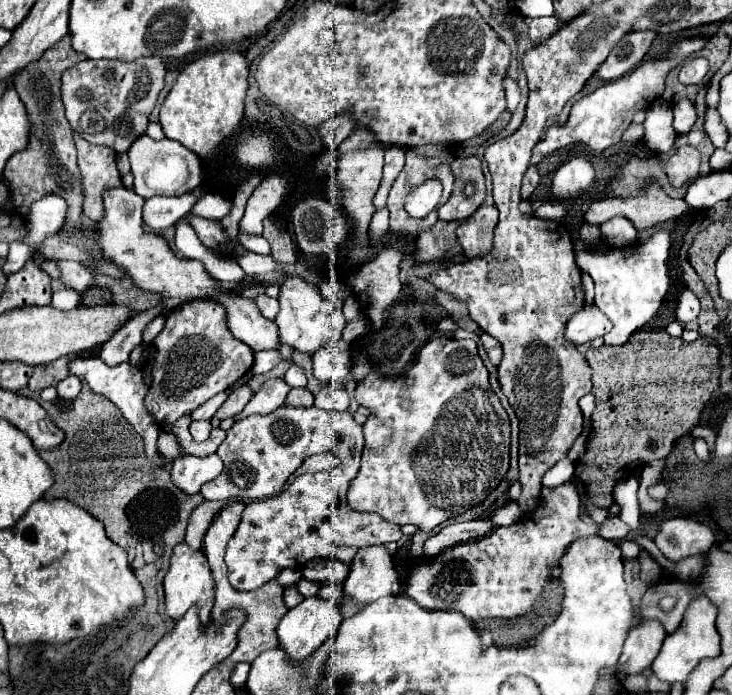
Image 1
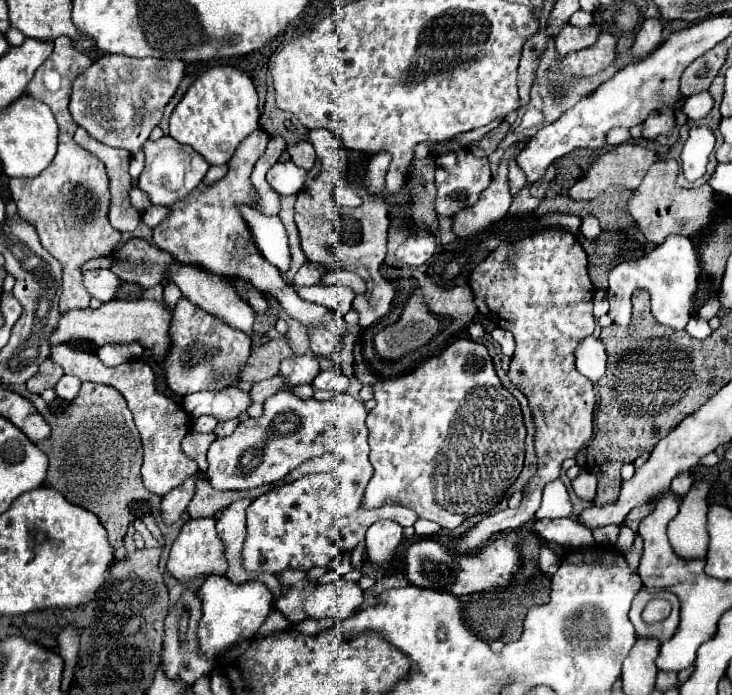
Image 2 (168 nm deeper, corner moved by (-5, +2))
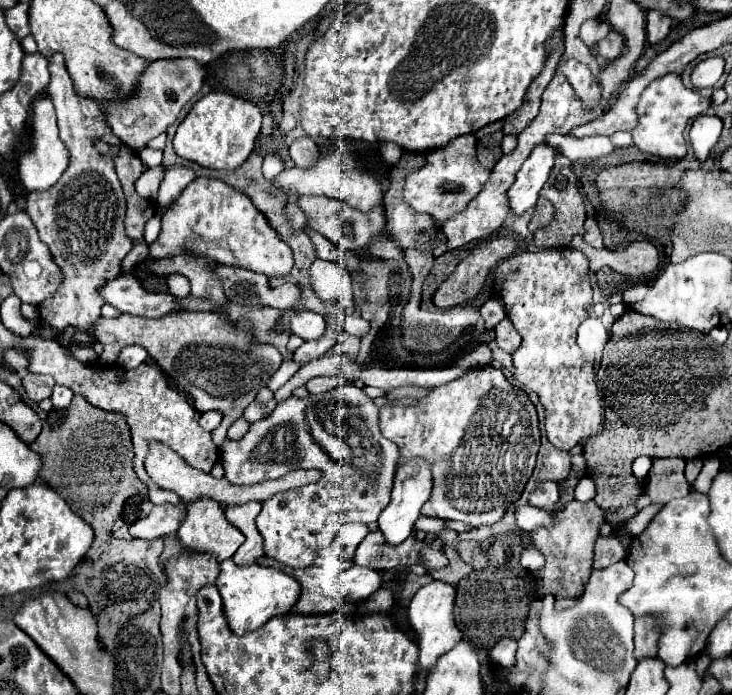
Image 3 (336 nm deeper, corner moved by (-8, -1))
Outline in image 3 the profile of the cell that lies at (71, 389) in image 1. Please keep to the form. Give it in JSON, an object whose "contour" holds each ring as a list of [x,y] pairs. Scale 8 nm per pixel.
{"contour":[[[55,385],[53,389],[53,395],[51,395],[51,401],[57,409],[65,409],[73,399],[73,393],[69,387],[63,387],[63,385]]]}

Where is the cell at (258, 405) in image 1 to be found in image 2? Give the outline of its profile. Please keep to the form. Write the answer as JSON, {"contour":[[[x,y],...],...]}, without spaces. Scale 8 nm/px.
{"contour":[[[294,354],[280,364],[280,374],[288,378],[288,386],[306,384],[320,372],[318,358],[314,354]]]}

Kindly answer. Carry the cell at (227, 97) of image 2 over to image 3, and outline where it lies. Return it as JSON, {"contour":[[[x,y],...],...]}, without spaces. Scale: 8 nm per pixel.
{"contour":[[[211,91],[201,97],[187,117],[179,123],[173,147],[179,157],[199,163],[209,169],[237,169],[245,163],[255,147],[255,139],[261,131],[261,109],[241,97],[225,91]]]}

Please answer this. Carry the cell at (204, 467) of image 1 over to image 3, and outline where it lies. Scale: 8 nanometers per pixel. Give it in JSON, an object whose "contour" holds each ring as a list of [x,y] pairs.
{"contour":[[[183,501],[179,503],[161,503],[155,505],[149,517],[135,521],[129,527],[129,533],[137,539],[157,539],[163,535],[175,535],[181,523],[185,521],[187,505]]]}

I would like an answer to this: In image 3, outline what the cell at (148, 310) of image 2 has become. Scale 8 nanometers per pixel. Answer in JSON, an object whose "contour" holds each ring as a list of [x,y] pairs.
{"contour":[[[175,311],[161,319],[145,319],[137,315],[119,315],[117,319],[99,317],[89,331],[103,345],[103,365],[113,365],[123,347],[141,345],[147,349],[149,357],[153,357],[155,363],[193,397],[195,405],[221,409],[223,423],[211,433],[217,447],[225,441],[229,425],[243,415],[245,407],[255,399],[257,391],[267,385],[269,377],[283,361],[273,345],[251,343],[239,325],[225,325],[225,321],[211,311]]]}

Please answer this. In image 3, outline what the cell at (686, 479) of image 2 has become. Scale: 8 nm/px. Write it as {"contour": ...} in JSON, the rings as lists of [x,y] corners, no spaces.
{"contour":[[[695,457],[695,459],[687,459],[687,467],[685,467],[685,477],[687,477],[687,483],[693,485],[697,475],[701,471],[701,457]]]}

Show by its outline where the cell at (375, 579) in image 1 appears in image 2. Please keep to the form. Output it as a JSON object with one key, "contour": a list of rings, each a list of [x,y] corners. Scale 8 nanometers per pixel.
{"contour":[[[378,520],[368,528],[368,558],[374,564],[386,566],[392,558],[392,552],[402,540],[402,526],[394,520]]]}

